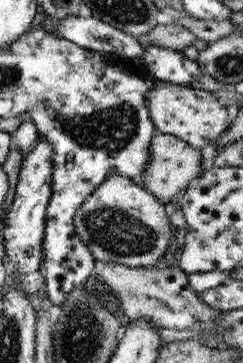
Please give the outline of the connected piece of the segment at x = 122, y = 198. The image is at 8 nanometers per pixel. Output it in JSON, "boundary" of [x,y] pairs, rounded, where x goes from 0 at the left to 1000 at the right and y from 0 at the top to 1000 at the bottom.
{"boundary":[[[473,474],[374,537],[350,540],[342,562],[300,590],[300,625],[399,722],[469,722],[535,736],[663,730],[708,628],[671,565],[630,537]]]}

